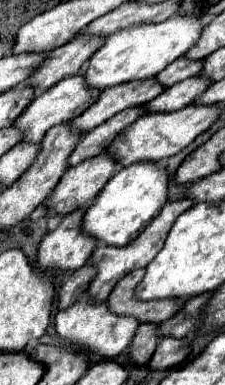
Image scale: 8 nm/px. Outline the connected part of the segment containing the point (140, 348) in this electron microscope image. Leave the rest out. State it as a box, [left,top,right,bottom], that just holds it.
[130,324,160,366]

